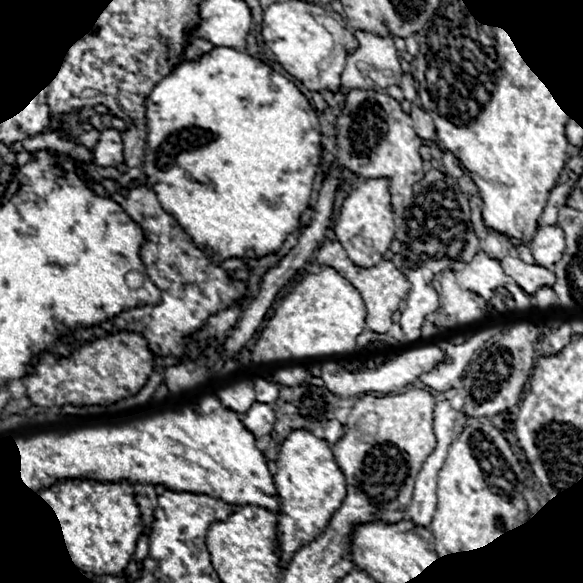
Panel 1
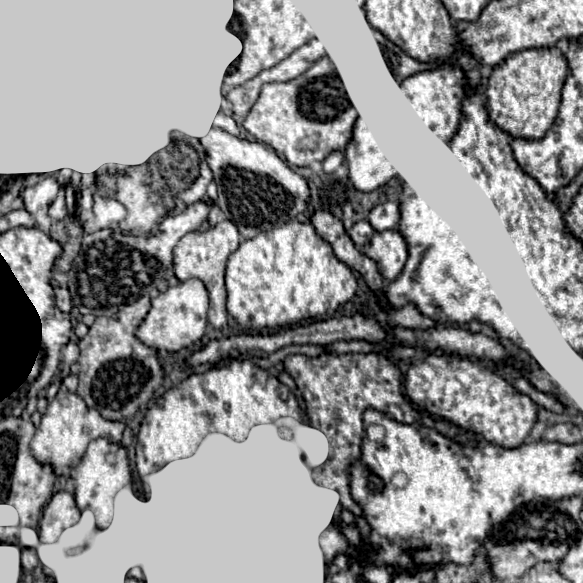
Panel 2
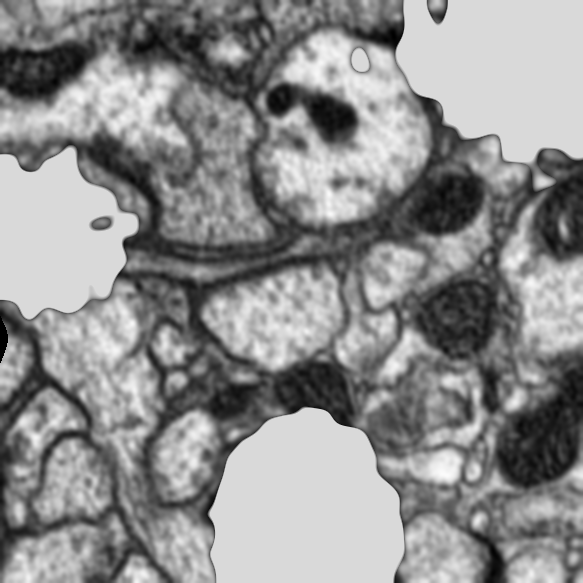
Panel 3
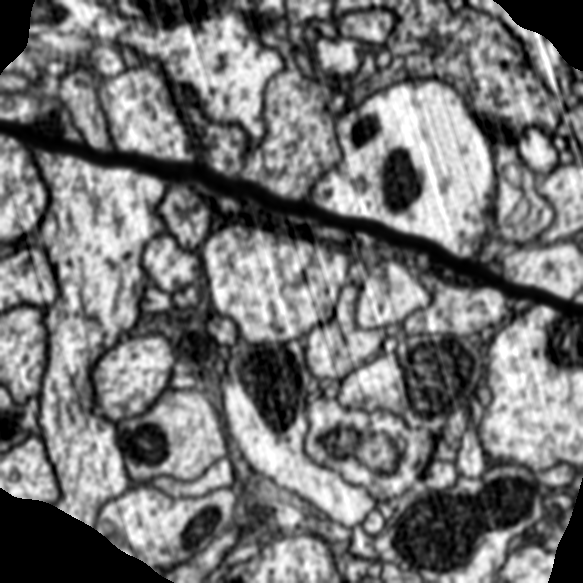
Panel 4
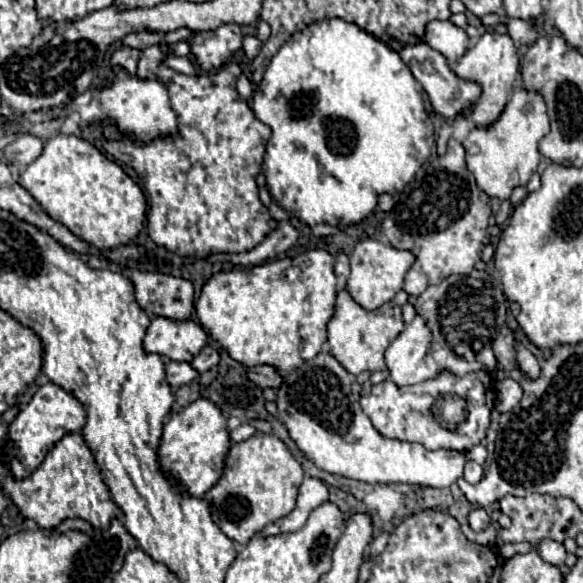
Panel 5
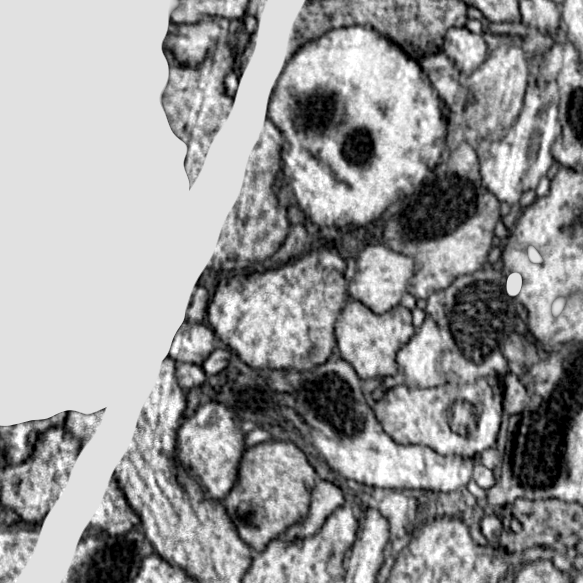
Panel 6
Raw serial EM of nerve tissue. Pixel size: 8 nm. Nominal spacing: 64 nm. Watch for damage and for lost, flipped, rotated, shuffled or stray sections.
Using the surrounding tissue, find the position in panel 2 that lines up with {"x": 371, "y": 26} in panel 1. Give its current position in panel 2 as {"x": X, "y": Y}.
{"x": 46, "y": 451}

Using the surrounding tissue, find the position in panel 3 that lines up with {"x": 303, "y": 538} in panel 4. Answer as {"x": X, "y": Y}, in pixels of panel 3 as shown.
{"x": 417, "y": 516}

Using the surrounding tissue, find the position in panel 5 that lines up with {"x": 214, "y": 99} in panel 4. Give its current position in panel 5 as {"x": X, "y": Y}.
{"x": 130, "y": 134}

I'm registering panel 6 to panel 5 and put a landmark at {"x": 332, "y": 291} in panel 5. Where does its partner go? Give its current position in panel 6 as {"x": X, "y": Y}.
{"x": 342, "y": 296}

